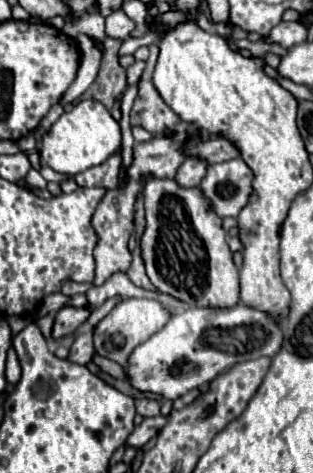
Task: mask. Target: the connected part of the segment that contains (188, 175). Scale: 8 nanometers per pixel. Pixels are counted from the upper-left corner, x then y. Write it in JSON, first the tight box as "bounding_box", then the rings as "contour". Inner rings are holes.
{"bounding_box":[176,156,208,188],"contour":[[[190,156],[190,158],[186,158],[186,162],[176,172],[176,178],[186,188],[198,186],[202,182],[202,178],[206,176],[206,170],[208,170],[208,162],[206,160],[202,160],[198,156]]]}

